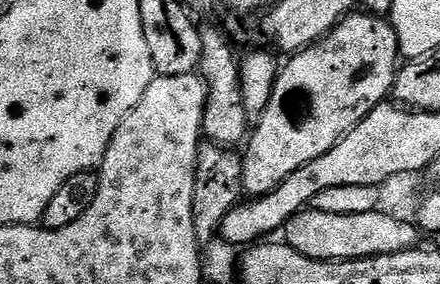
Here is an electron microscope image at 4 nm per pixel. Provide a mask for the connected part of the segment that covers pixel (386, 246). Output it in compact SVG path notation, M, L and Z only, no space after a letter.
M307 208L287 221L282 229L285 243L316 261L337 263L342 260L368 259L382 254L405 252L419 245L421 233L415 223L394 220L386 214L363 211L362 214L330 214Z

